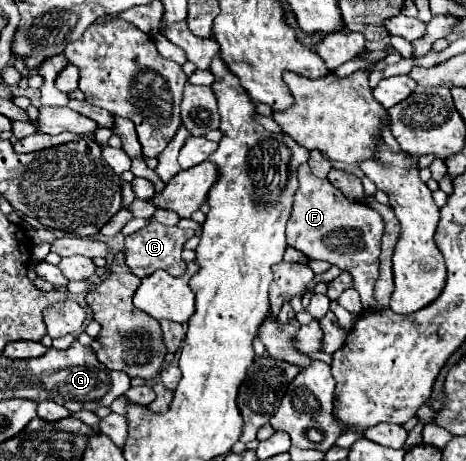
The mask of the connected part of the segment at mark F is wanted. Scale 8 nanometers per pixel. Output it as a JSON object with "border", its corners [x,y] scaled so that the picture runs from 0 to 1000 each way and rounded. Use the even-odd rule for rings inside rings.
{"border":[[[659,358],[642,362],[642,410],[633,445],[616,484],[616,527],[642,540],[659,562],[693,562],[727,584],[753,592],[758,623],[770,631],[779,670],[813,670],[803,646],[803,623],[813,601],[813,549],[822,514],[822,475],[796,449],[749,436],[732,410],[710,401],[706,388],[676,384]]]}

